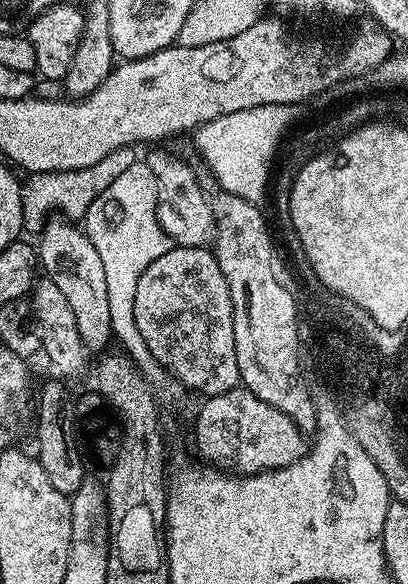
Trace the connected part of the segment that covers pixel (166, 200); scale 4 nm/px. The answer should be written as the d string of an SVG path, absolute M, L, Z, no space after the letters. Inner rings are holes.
M150 148L153 150L143 159L157 179L158 222L176 246L204 248L214 240L215 233L210 198L205 195L192 167L163 148Z

